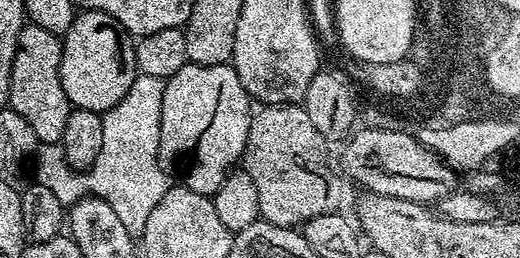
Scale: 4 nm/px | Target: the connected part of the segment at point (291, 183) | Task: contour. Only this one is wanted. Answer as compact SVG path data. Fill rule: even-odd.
M267 104L258 107L250 115L243 170L251 174L255 182L255 190L259 193L260 219L264 223L297 228L305 225L311 218L319 218L319 214L331 214L342 207L342 177L333 173L333 168L325 157L325 148L327 141L323 134L319 134L319 130L315 130L315 125L301 104Z

